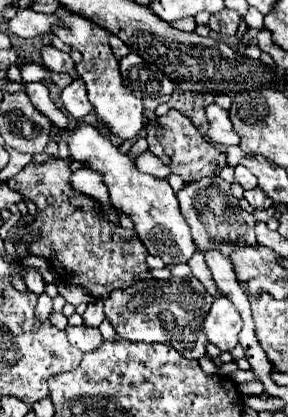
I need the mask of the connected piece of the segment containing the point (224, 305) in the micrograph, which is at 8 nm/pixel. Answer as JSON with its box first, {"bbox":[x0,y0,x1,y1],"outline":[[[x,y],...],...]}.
{"bbox":[204,297,242,351],"outline":[[[218,297],[204,319],[204,335],[208,343],[220,351],[232,351],[238,345],[238,333],[242,331],[242,319],[236,307],[226,297]]]}

